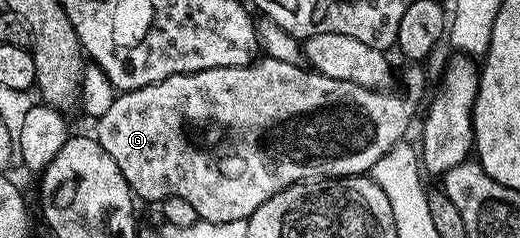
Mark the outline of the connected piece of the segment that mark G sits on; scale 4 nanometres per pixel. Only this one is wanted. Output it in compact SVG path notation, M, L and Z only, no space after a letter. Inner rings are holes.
M262 56L243 66L212 68L191 74L174 74L171 78L153 82L144 88L119 93L118 99L115 102L113 99L107 105L105 112L97 115L96 137L98 143L104 148L104 152L108 152L112 160L116 160L116 168L120 168L124 180L139 199L147 198L148 201L158 204L162 199L173 196L180 200L188 200L188 204L196 208L199 219L206 222L240 221L249 219L250 214L256 212L260 204L264 204L264 200L288 188L293 182L319 178L348 178L362 176L369 172L376 164L376 160L380 160L380 156L384 156L387 151L405 139L402 137L405 136L406 129L409 128L410 121L414 118L413 100L390 93L386 90L369 90L348 80L334 80L332 76L317 74L305 65L286 64L284 60Z

